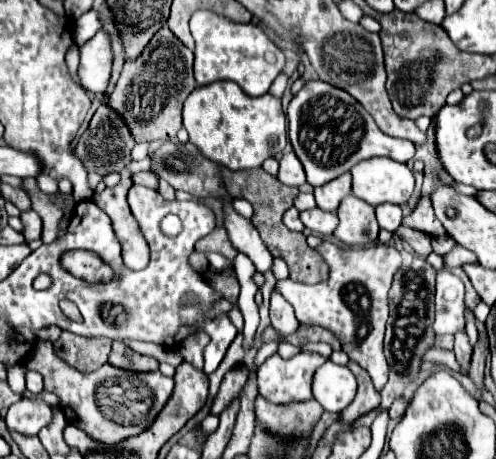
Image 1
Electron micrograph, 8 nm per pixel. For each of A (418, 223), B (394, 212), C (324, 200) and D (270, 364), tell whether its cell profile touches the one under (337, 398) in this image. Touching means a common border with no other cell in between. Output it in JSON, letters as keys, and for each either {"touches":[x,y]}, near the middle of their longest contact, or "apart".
{"A":"apart","B":"apart","C":"apart","D":{"touches":[312,378]}}

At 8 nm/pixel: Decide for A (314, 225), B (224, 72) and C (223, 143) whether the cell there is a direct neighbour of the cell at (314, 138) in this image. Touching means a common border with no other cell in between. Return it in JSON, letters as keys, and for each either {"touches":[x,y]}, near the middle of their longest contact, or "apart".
{"A":"apart","B":"apart","C":{"touches":[287,127]}}

